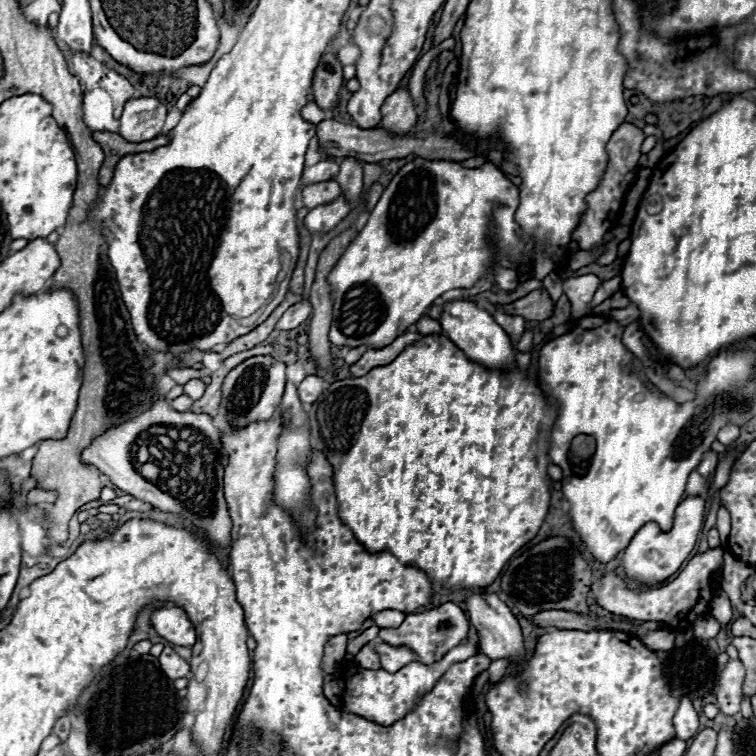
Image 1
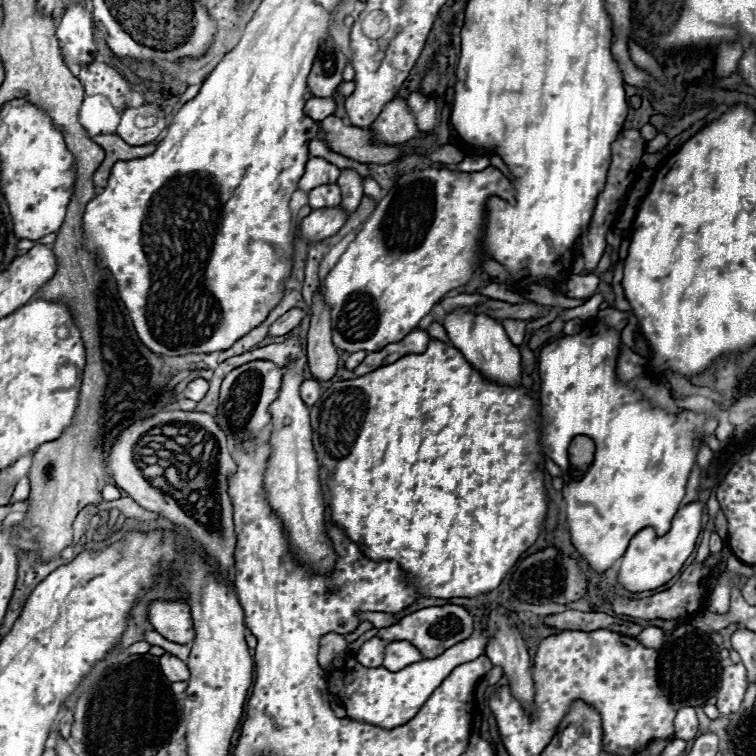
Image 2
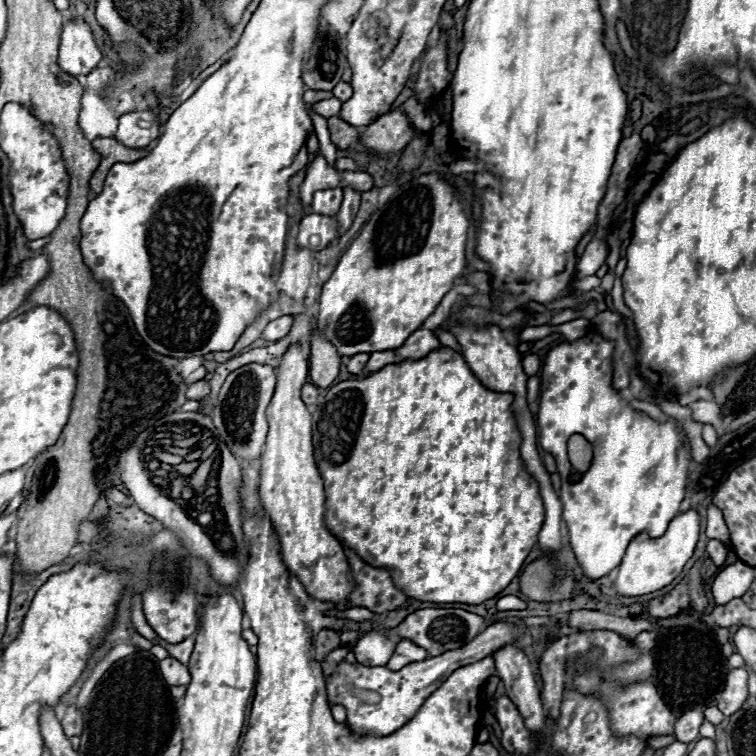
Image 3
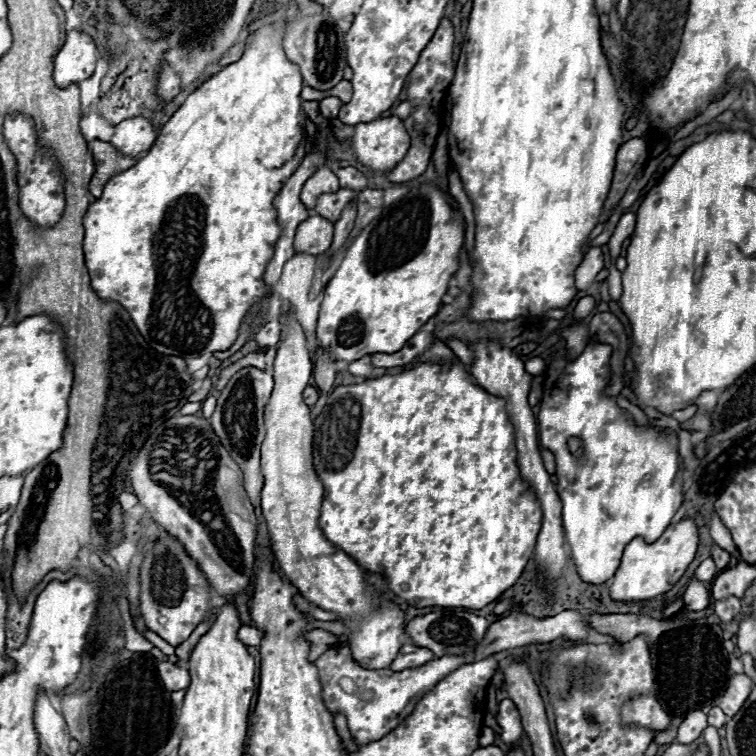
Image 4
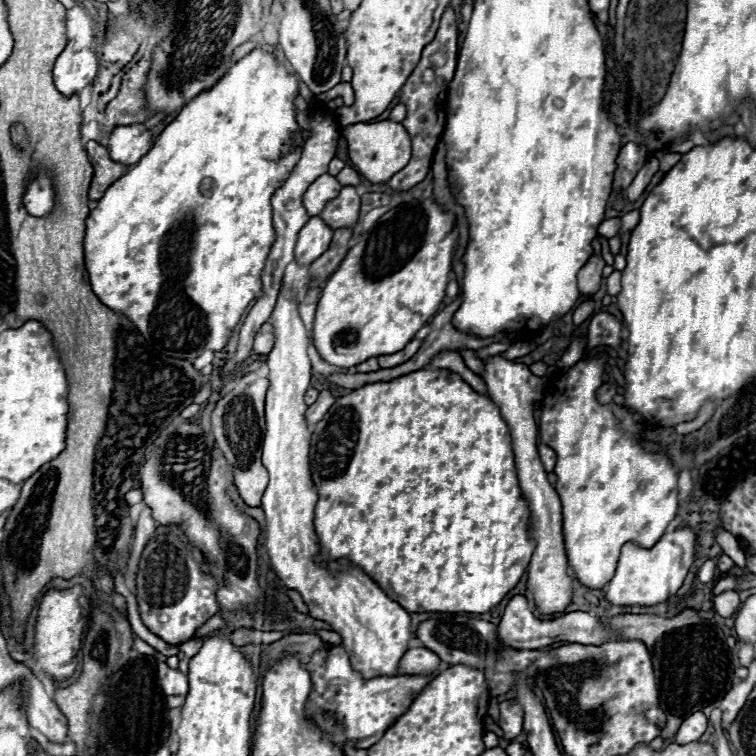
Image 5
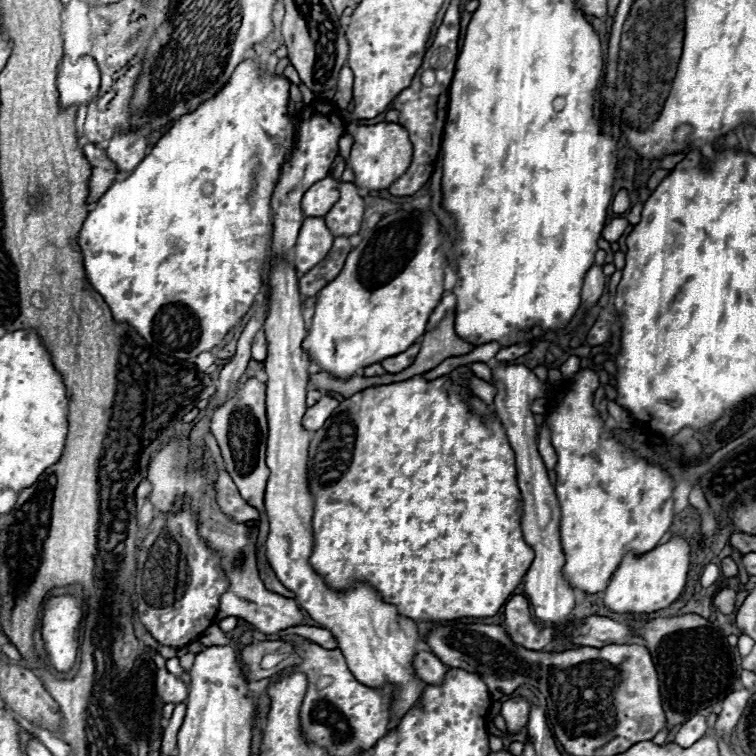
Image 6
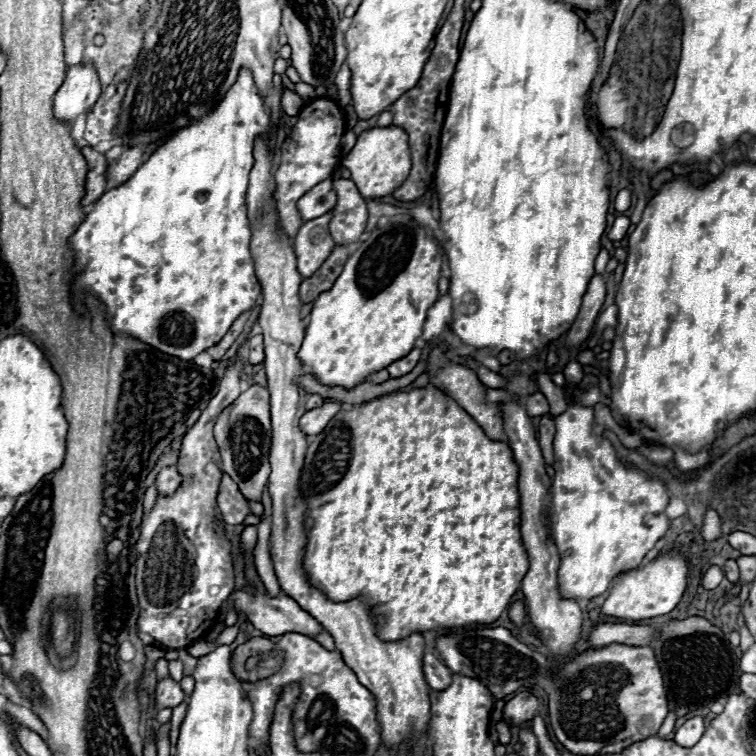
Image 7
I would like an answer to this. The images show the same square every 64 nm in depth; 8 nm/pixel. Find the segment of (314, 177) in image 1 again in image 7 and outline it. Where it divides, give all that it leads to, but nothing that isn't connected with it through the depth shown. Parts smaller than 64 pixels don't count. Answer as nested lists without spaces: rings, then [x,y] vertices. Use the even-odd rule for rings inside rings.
[[[324,180],[310,188],[300,200],[298,200],[298,210],[304,222],[314,220],[328,210],[332,210],[336,204],[336,194],[332,192],[332,180]]]

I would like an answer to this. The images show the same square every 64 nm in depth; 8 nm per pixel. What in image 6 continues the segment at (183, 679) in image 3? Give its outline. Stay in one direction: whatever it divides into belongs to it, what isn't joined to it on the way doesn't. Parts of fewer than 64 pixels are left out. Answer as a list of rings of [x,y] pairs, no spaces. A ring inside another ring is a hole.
[[[158,670],[156,692],[164,704],[170,704],[170,702],[178,704],[178,702],[186,700],[186,696],[188,696],[188,688],[184,686],[184,682],[180,678],[172,676],[168,670]]]

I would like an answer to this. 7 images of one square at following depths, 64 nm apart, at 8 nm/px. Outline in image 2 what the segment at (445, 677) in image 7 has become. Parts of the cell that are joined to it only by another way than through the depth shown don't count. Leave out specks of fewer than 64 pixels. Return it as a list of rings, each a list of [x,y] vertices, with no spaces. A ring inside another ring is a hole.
[[[400,640],[400,642],[390,642],[386,646],[386,658],[384,658],[382,666],[388,668],[390,672],[398,672],[400,668],[406,668],[408,664],[420,662],[422,658],[424,656],[416,646],[412,646],[406,640]]]

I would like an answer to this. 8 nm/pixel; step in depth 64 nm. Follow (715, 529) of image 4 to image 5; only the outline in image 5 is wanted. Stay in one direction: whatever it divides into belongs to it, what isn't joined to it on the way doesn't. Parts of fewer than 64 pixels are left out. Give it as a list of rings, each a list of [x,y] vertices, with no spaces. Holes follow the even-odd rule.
[[[718,528],[718,536],[716,536],[716,540],[718,540],[718,544],[722,546],[722,550],[736,562],[738,568],[746,568],[746,554],[744,554],[744,550],[738,546],[736,536],[732,536],[730,532]]]

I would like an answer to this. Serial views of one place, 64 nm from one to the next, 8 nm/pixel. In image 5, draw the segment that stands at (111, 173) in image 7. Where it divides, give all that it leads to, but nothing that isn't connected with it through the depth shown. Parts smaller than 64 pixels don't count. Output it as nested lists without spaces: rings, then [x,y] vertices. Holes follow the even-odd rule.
[[[142,124],[114,128],[108,142],[112,160],[124,166],[136,164],[150,150],[150,146],[152,146],[152,136]]]

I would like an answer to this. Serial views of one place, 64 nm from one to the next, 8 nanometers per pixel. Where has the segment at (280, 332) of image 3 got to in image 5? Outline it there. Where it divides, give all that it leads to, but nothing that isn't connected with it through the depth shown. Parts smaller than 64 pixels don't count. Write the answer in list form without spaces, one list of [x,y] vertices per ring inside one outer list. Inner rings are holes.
[[[266,322],[266,324],[258,330],[258,334],[256,334],[256,338],[254,338],[254,352],[256,352],[256,356],[266,356],[266,354],[272,350],[272,344],[274,344],[274,330],[272,330],[272,326]]]

